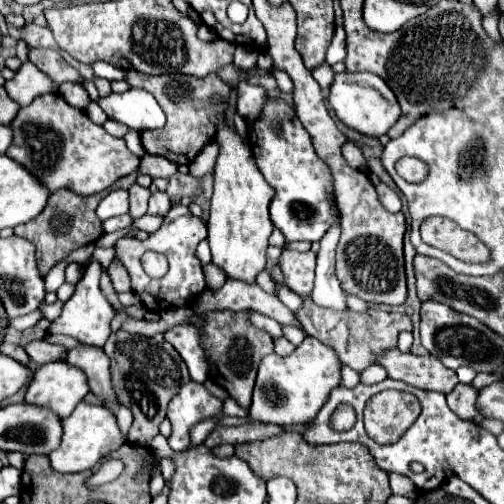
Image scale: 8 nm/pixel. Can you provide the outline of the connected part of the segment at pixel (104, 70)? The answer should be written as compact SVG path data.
M104 61L94 63L92 69L94 69L94 73L96 73L98 77L104 77L104 79L108 79L108 81L122 81L122 79L126 77L126 71L124 71L124 69L114 67L114 65L110 65L110 63L104 63Z

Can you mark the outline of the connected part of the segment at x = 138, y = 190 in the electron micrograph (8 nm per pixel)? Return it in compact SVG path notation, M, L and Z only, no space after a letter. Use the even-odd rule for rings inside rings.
M136 183L130 187L130 211L132 211L132 219L134 221L146 213L148 199L150 199L150 191L148 189L144 189L144 187L136 185Z

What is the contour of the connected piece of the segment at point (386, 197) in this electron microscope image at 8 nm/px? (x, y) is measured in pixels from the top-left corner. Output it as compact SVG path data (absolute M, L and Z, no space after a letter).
M378 183L376 185L376 191L378 191L378 199L382 201L382 205L388 209L388 211L392 211L392 213L396 213L396 211L400 211L402 209L402 203L400 203L400 197L398 197L398 193L394 191L394 189L390 189L386 183Z

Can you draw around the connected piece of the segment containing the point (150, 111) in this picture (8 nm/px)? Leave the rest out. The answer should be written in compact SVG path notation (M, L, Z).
M128 89L126 93L112 93L108 99L100 99L98 105L114 117L118 123L142 133L148 129L162 129L166 115L156 99L144 89Z

